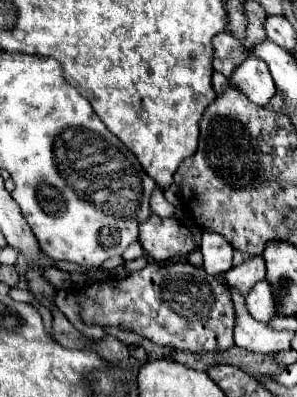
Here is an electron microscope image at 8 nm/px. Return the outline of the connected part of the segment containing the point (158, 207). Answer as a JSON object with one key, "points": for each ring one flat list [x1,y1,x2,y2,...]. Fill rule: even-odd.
{"points":[[155,187,155,191,151,193,151,211,159,217,173,217,175,207,163,197,163,191,159,187]]}

